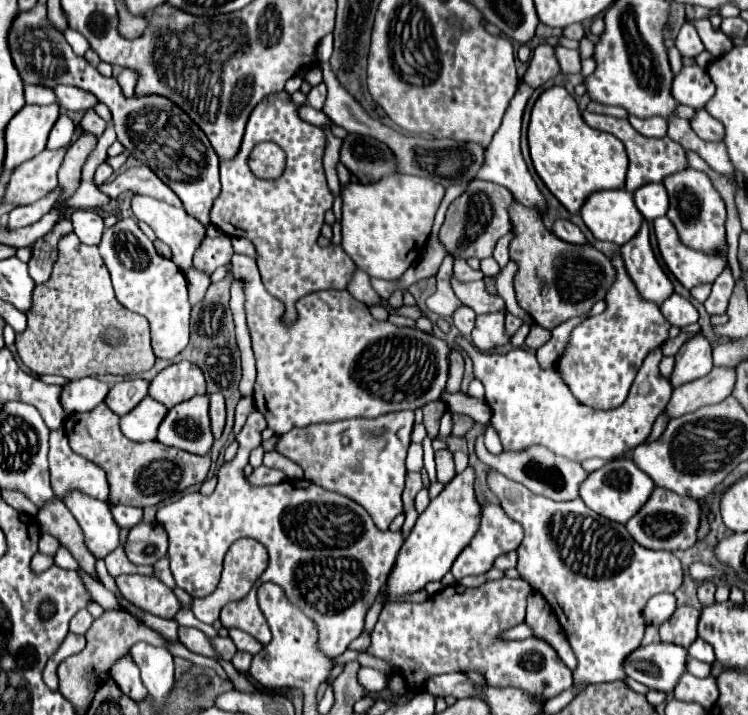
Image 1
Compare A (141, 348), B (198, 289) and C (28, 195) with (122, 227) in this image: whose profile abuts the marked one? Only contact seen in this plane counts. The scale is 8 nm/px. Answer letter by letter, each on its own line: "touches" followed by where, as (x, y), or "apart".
A: touches (123, 304)
B: touches (187, 288)
C: apart

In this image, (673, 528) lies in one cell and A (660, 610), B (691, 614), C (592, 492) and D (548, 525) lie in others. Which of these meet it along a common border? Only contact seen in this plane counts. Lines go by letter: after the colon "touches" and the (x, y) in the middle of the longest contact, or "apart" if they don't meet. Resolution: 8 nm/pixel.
A: apart
B: apart
C: touches (642, 506)
D: touches (642, 544)

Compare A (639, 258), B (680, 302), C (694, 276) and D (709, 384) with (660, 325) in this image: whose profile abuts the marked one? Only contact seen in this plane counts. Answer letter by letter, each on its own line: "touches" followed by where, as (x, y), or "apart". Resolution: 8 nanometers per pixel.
A: touches (632, 280)
B: touches (664, 316)
C: apart
D: apart

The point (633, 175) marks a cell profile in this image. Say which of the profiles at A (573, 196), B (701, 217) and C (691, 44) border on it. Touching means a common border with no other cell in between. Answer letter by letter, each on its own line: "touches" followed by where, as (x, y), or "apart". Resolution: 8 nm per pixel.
A: touches (613, 136)
B: touches (674, 172)
C: apart

